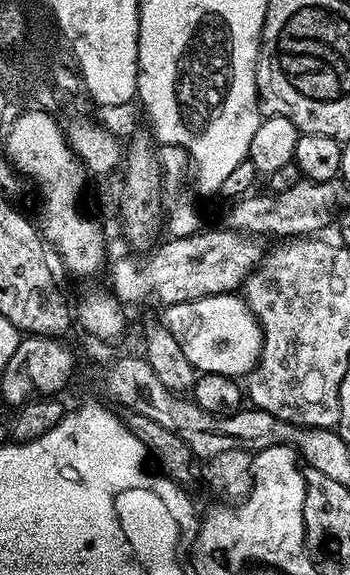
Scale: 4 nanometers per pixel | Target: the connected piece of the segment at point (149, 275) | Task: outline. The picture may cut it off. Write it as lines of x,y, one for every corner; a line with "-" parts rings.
205,229
185,238
168,238
148,254
153,253
141,266
136,258
118,259
112,266
111,293
124,304
161,302
161,307
167,308
206,296
239,291
244,285
244,279
259,266
266,253
266,246
260,243
263,241
259,237
251,234
219,229

